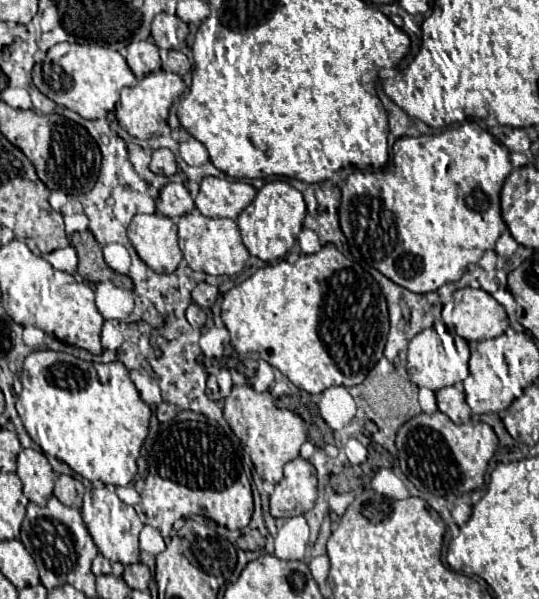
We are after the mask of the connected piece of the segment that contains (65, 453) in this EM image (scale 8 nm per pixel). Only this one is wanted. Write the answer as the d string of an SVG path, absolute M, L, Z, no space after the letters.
M38 350L24 360L20 382L22 392L16 400L16 410L30 438L42 448L44 454L66 462L74 472L78 472L90 482L102 480L104 484L112 486L126 486L132 482L142 442L148 436L150 408L140 398L140 392L136 390L122 362L116 360L110 364L102 364L102 378L100 378L92 362L80 360L66 352Z

